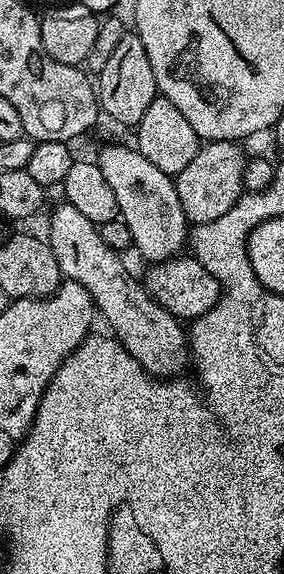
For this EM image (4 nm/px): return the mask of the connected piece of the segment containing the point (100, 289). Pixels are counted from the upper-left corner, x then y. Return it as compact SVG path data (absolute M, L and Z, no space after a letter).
M61 201L49 215L47 242L51 253L55 253L55 261L59 261L62 276L87 289L100 318L102 315L109 322L117 342L125 346L125 351L139 361L146 373L164 381L180 376L181 370L190 366L189 337L182 320L151 298L144 282L129 272L119 252L103 241L98 224L87 221L75 205Z

